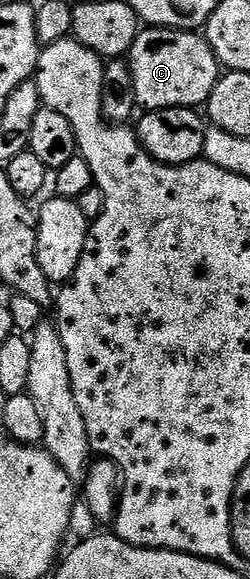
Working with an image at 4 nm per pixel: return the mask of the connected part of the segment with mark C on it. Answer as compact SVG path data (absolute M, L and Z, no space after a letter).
M142 29L128 52L127 61L133 73L137 105L146 111L170 110L176 106L204 107L219 77L219 63L208 41L200 33L188 30Z

